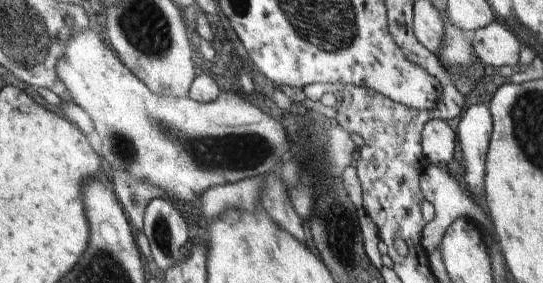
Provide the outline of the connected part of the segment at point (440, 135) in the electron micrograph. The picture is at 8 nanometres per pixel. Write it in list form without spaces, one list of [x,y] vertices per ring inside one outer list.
[[[430,120],[424,124],[420,144],[422,154],[430,164],[448,166],[448,162],[454,158],[454,142],[456,136],[444,120]]]

